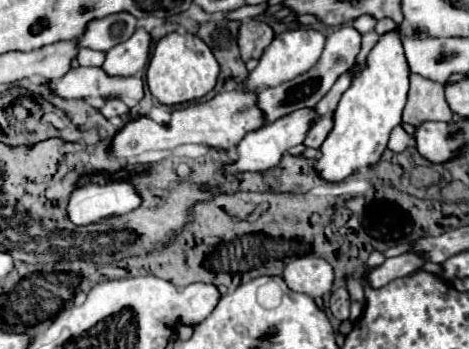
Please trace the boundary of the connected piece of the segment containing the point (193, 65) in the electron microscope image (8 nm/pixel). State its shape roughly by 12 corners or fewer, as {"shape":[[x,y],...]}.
{"shape":[[191,34],[159,40],[147,68],[167,106],[203,98],[219,64]]}

